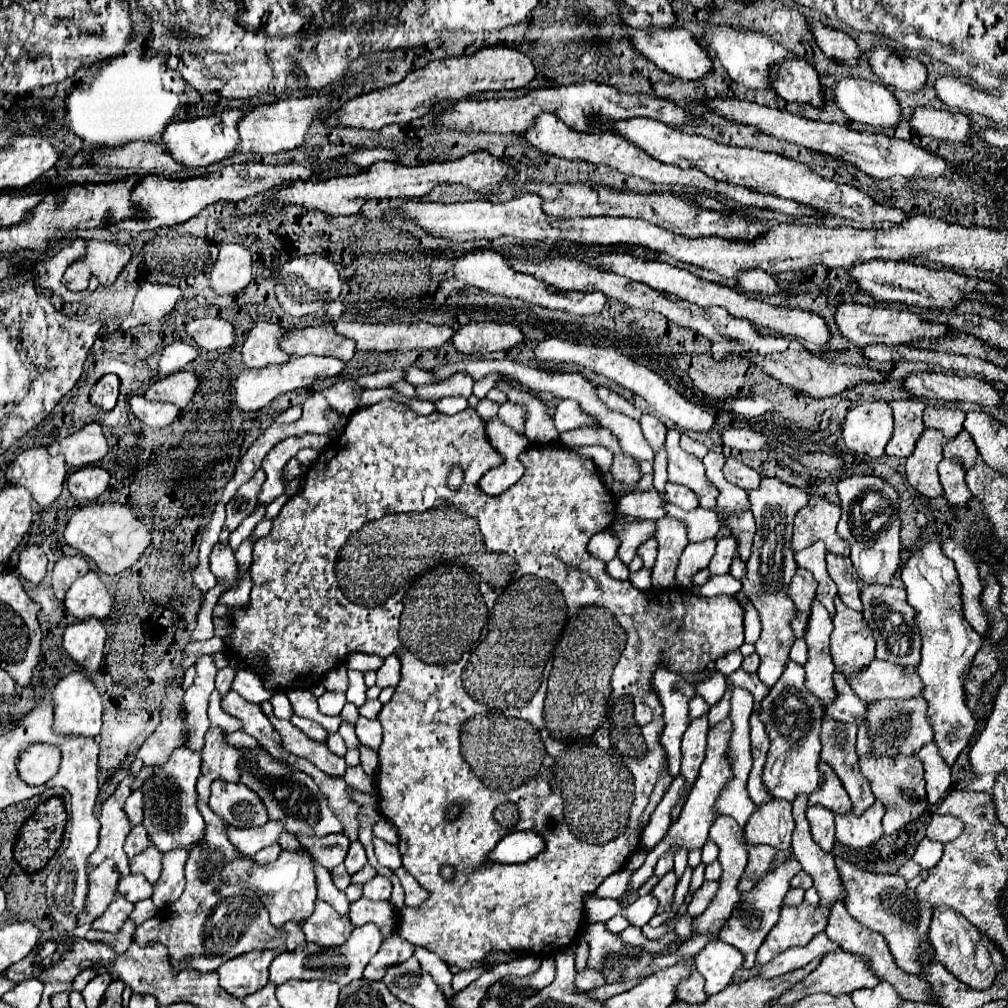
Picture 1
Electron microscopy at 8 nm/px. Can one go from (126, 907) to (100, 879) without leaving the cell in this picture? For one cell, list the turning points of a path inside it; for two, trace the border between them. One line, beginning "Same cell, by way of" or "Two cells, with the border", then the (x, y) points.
Two cells, with the border (92, 924), (95, 919), (98, 919), (105, 913), (118, 894)

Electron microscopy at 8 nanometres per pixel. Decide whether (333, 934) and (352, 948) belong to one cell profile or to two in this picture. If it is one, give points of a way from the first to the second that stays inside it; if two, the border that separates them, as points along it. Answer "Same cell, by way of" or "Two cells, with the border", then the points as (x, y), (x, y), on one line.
Two cells, with the border (306, 942), (322, 945), (322, 948), (335, 948), (345, 943), (354, 927)

